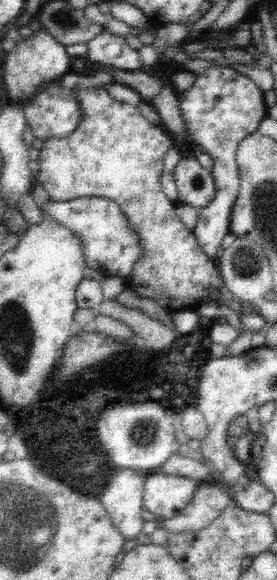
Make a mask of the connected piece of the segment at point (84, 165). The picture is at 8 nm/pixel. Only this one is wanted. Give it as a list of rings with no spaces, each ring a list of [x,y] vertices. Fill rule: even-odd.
[[[73,87],[73,92],[75,92],[75,98],[79,102],[80,108],[82,109],[82,116],[79,118],[78,124],[75,126],[75,129],[69,134],[68,137],[64,138],[47,138],[43,141],[42,148],[39,150],[39,157],[37,158],[38,164],[40,165],[40,171],[34,177],[34,183],[40,183],[40,185],[44,186],[44,190],[49,195],[49,199],[56,202],[65,202],[73,200],[74,198],[82,198],[82,197],[99,197],[106,198],[112,202],[116,202],[120,209],[124,212],[126,219],[128,219],[129,224],[133,227],[133,230],[138,234],[138,237],[141,241],[142,256],[134,262],[134,268],[132,268],[132,272],[130,272],[130,276],[126,276],[128,280],[128,288],[134,291],[137,296],[141,296],[141,298],[150,298],[154,300],[162,309],[170,310],[170,311],[184,311],[184,310],[194,310],[198,308],[198,306],[202,304],[206,304],[206,302],[216,302],[221,306],[228,306],[231,310],[235,311],[237,315],[240,314],[252,314],[255,311],[260,311],[258,307],[254,307],[252,303],[244,303],[244,301],[240,301],[238,297],[234,297],[224,284],[222,277],[220,276],[220,271],[218,270],[216,260],[214,258],[208,258],[200,249],[198,245],[197,239],[195,235],[188,231],[188,228],[184,226],[184,222],[178,218],[178,214],[176,213],[176,202],[170,200],[164,194],[161,188],[161,176],[164,170],[164,160],[163,156],[166,151],[175,146],[174,140],[168,132],[163,128],[162,125],[152,124],[146,117],[142,116],[142,113],[138,110],[137,105],[131,105],[128,103],[123,103],[116,100],[104,87]],[[206,288],[219,288],[219,294],[207,294]]]

